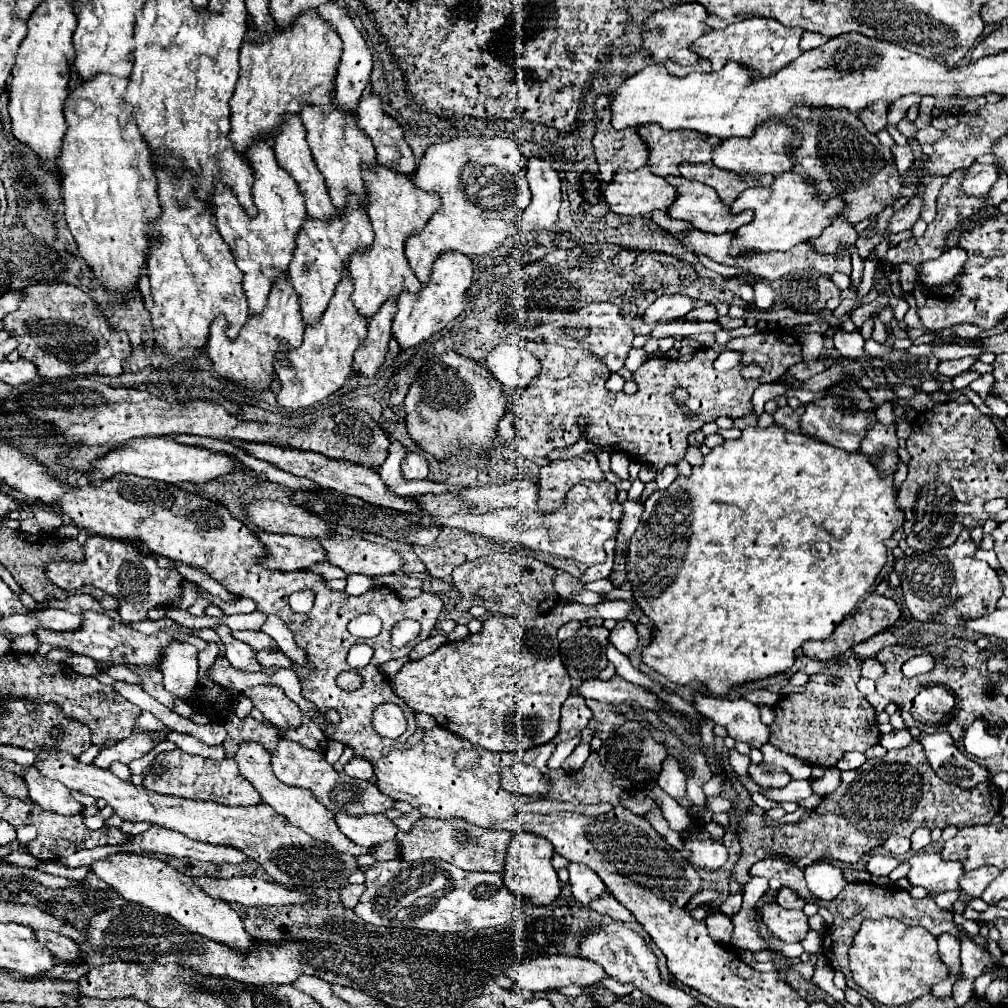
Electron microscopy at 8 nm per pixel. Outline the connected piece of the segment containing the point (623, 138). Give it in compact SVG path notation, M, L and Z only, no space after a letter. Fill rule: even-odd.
M598 96L594 100L596 134L592 146L602 182L610 182L622 168L638 170L646 164L646 146L642 146L642 140L638 140L638 132L634 128L618 132L610 126L610 112L606 112L608 102L610 96Z

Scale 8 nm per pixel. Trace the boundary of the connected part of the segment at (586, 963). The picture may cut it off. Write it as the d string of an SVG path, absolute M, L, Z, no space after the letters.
M544 954L538 958L516 962L512 968L504 970L506 976L520 988L528 992L544 992L544 990L558 990L564 986L592 986L598 980L606 978L606 972L598 968L598 964L590 964L590 960L582 960L578 956L564 956L564 954Z

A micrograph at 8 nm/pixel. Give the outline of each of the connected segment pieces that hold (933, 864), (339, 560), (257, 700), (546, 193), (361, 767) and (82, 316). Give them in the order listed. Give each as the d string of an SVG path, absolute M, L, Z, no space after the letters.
M918 852L906 858L910 870L906 874L912 886L924 886L928 892L958 890L958 878L964 874L962 864L944 862L936 852Z
M334 534L332 538L322 540L322 546L326 552L330 552L328 562L340 566L348 574L396 574L404 566L398 552L364 538L346 538L342 534Z
M256 686L244 692L278 730L294 730L304 722L302 710L278 686Z
M530 158L528 160L528 184L532 200L524 210L522 220L534 224L536 230L548 230L560 208L560 174L552 168L550 160Z
M354 756L354 758L344 766L344 772L346 772L348 776L352 776L352 778L366 780L366 782L370 782L370 780L374 778L370 764L368 764L368 762L364 762L362 758L356 758L356 756Z
M34 284L22 290L24 300L18 310L2 318L4 330L18 340L18 352L30 360L38 376L64 378L78 374L98 374L94 380L116 378L122 362L132 354L126 332L110 328L98 312L94 300L70 284Z

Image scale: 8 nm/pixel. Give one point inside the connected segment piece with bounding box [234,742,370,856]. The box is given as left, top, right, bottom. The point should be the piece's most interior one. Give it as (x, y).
(298, 805)

